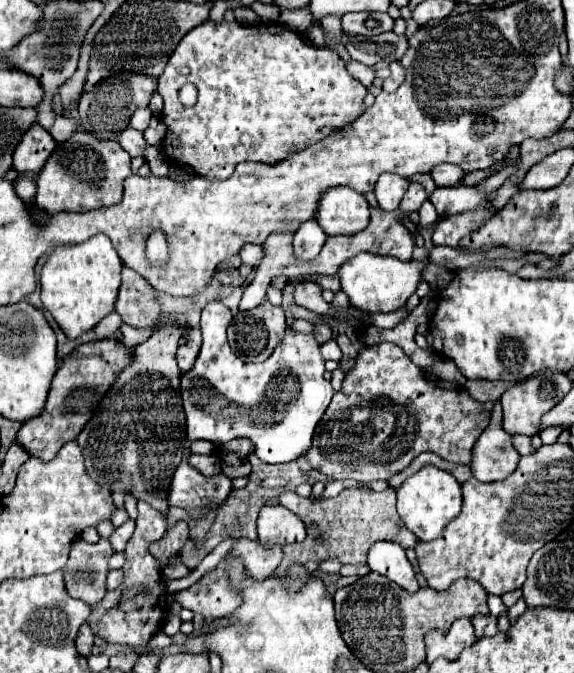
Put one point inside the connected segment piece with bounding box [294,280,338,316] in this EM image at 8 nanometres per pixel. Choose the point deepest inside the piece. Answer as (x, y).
(308, 294)

